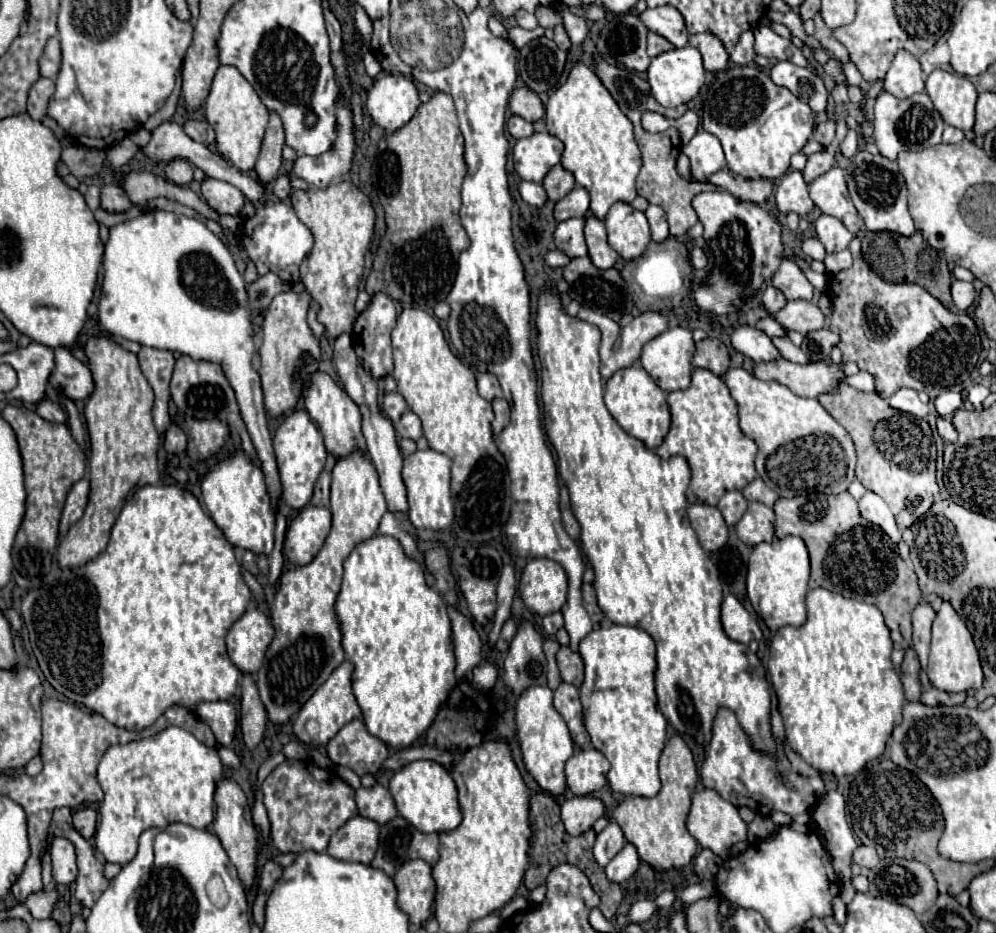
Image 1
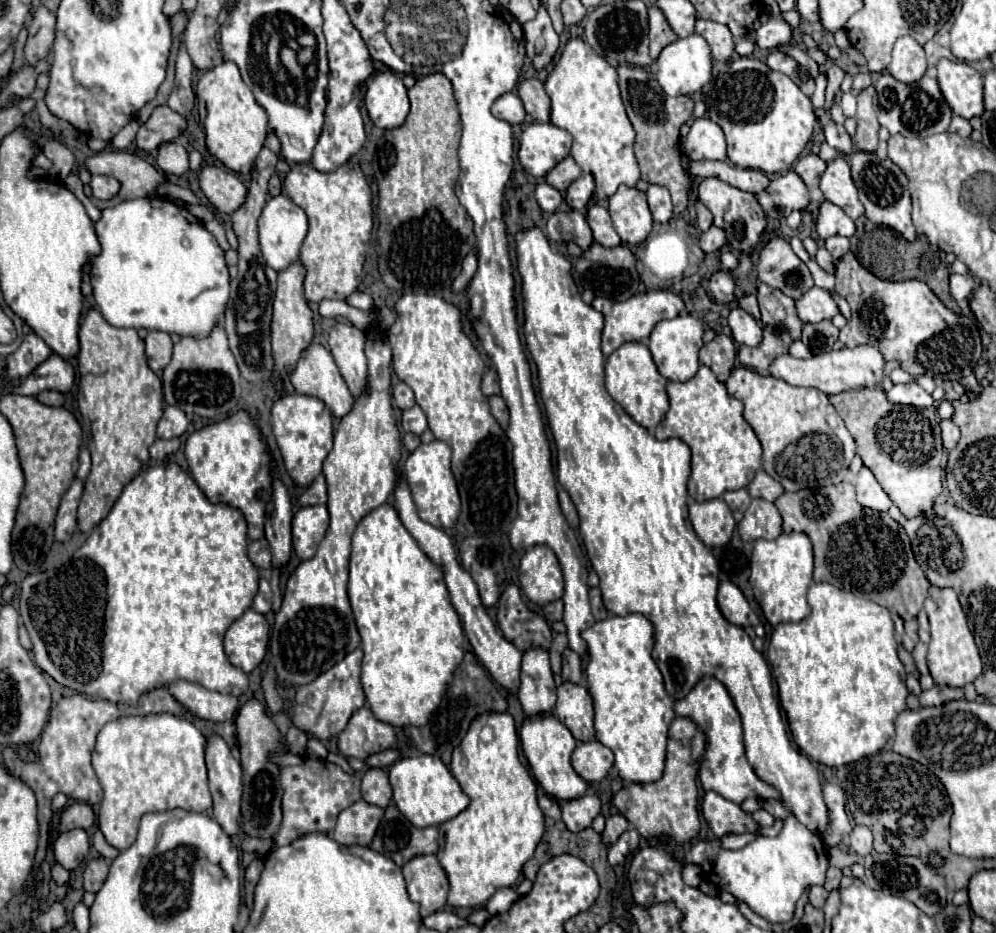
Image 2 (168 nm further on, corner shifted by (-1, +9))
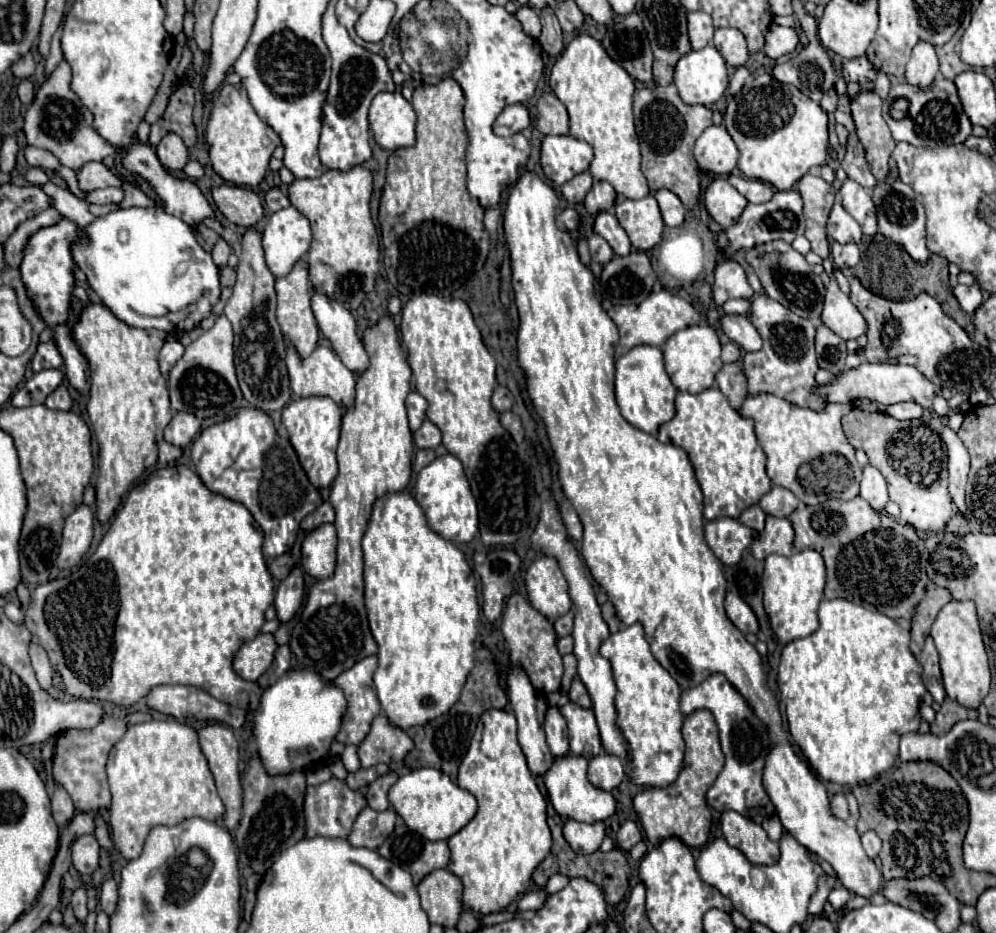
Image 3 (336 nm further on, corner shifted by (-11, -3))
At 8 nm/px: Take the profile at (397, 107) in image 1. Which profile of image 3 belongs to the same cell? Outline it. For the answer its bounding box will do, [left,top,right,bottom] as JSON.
[369,92,415,150]

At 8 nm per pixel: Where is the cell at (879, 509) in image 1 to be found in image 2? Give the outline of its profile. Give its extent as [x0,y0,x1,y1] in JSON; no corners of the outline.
[855,466,893,512]

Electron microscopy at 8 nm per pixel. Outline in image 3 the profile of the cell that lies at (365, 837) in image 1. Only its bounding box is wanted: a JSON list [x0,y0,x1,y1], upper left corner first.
[347,806,397,850]

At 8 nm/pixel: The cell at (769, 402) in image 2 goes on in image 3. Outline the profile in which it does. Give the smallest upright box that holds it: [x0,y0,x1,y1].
[741,394,861,506]

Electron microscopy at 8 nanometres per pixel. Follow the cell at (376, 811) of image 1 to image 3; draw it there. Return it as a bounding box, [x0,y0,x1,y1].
[367,772,397,810]

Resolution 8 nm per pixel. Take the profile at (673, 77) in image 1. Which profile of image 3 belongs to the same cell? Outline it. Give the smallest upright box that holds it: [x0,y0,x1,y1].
[675,46,729,106]

